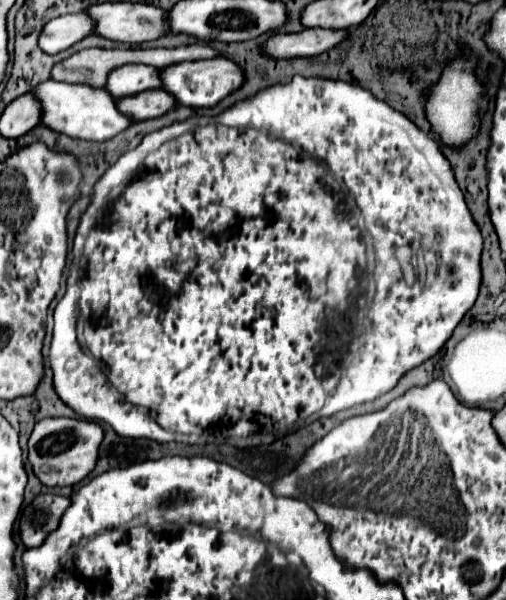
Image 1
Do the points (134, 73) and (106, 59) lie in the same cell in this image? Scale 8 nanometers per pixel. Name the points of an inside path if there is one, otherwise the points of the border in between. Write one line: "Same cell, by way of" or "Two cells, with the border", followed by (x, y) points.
Two cells, with the border (104, 87), (108, 75), (111, 73), (111, 70), (114, 70), (116, 67), (124, 66), (127, 64), (146, 64), (149, 66), (154, 66), (158, 69)

